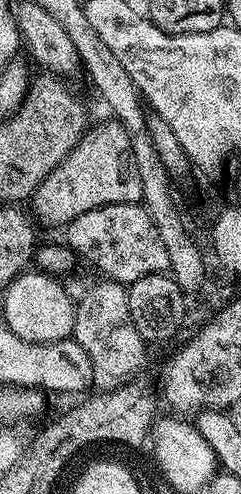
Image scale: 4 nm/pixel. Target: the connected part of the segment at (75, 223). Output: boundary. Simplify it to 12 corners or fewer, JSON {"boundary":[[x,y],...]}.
{"boundary":[[141,203],[88,210],[65,243],[128,286],[166,272],[168,250]]}

